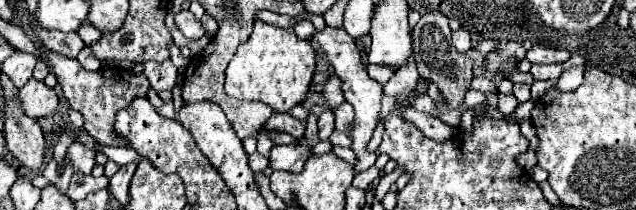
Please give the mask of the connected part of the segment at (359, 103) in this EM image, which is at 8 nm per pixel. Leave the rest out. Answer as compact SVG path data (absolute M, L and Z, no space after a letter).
M326 25L322 31L316 31L316 33L310 37L310 41L312 41L314 45L318 45L318 47L326 53L326 57L328 57L328 61L332 63L336 75L344 81L344 85L342 85L344 97L346 97L346 101L348 101L348 103L354 107L354 111L356 111L356 119L354 119L354 127L352 127L352 141L354 141L354 143L352 143L352 149L354 149L354 153L358 155L358 163L356 163L354 171L356 171L356 173L366 171L366 169L372 167L374 161L376 161L376 155L366 151L366 143L370 141L372 131L374 131L374 127L376 127L376 117L378 117L378 113L380 113L380 103L382 103L382 97L384 97L382 87L380 87L374 79L368 77L368 73L366 73L366 69L364 69L364 65L362 65L362 61L360 61L356 43L354 43L354 39L344 31L344 27L338 27L338 29L336 29L336 27Z

